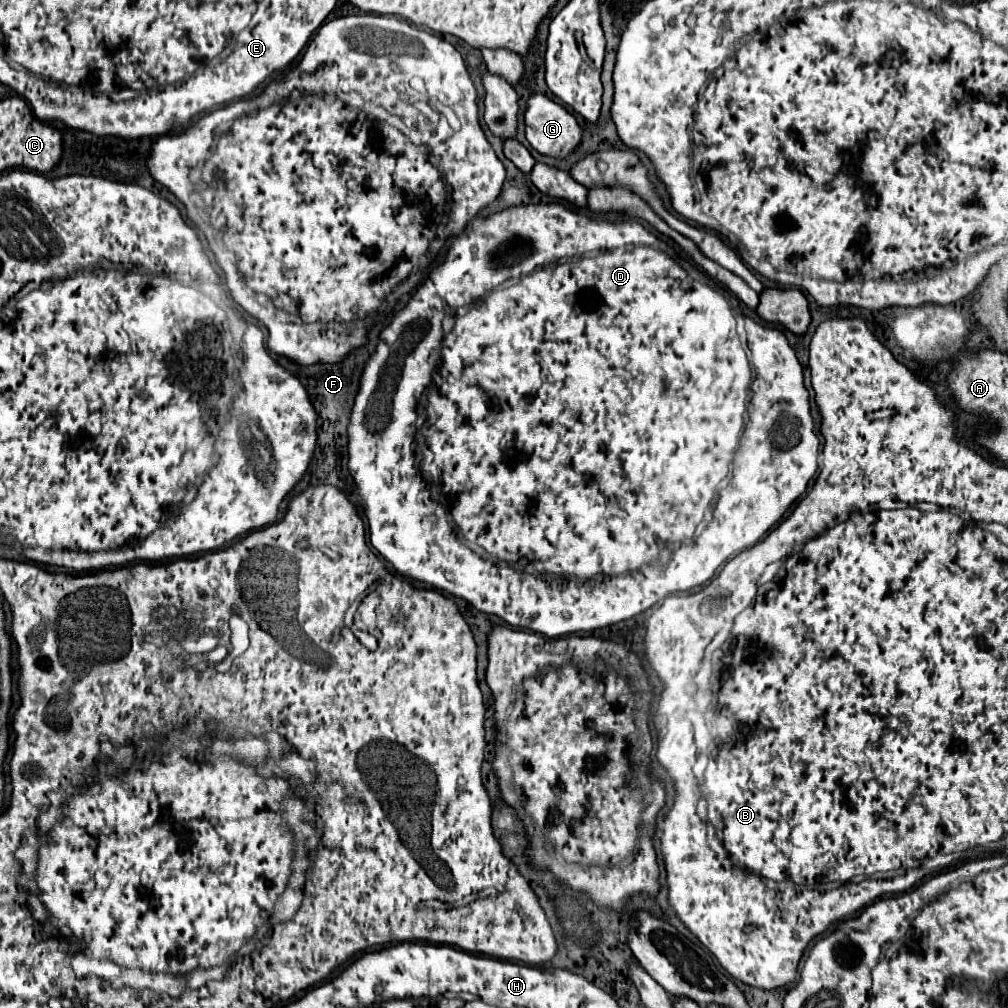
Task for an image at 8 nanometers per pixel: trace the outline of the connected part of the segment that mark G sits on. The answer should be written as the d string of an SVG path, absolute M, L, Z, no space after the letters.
M533 92L527 98L527 110L525 110L523 118L525 118L525 136L527 136L529 144L541 154L565 158L577 148L577 144L581 140L581 126L577 124L577 120L561 104L549 100L545 94Z

